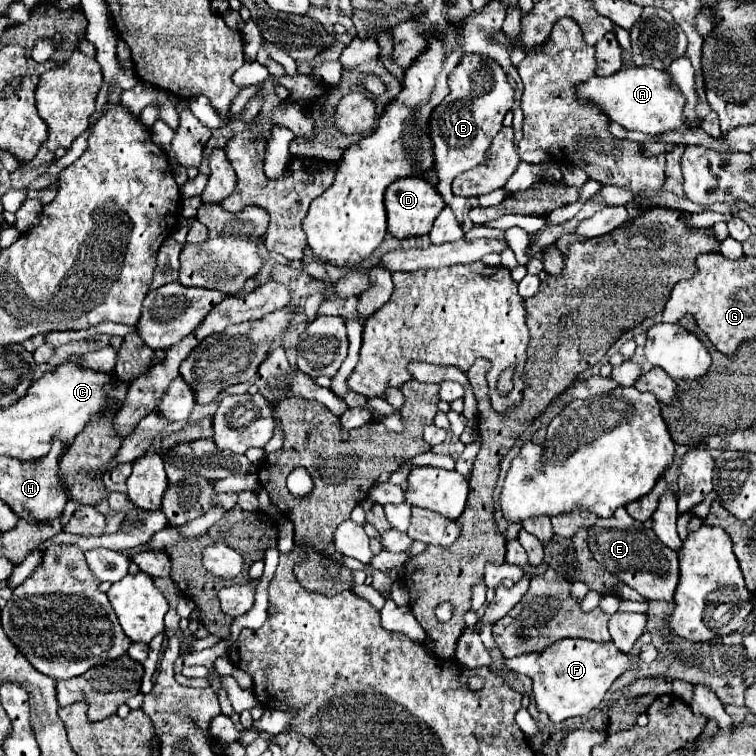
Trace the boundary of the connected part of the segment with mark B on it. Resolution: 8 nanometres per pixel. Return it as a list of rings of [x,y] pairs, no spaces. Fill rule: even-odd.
[[[464,54],[448,82],[450,94],[442,100],[442,104],[436,106],[430,116],[430,138],[440,178],[438,192],[446,204],[454,200],[452,180],[482,162],[486,146],[490,146],[494,134],[498,134],[504,114],[514,104],[514,88],[510,86],[506,72],[492,58],[482,58],[480,54]]]

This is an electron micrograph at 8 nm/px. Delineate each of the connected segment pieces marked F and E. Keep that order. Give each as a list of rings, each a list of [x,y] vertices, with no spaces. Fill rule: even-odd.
[[[564,638],[554,642],[544,652],[534,652],[518,658],[502,658],[502,662],[516,674],[524,674],[534,682],[534,700],[540,712],[546,712],[554,724],[572,716],[584,716],[596,708],[612,682],[630,666],[628,654],[620,652],[614,642],[594,642]]]
[[[618,508],[610,518],[598,518],[598,522],[588,530],[588,546],[594,558],[612,574],[616,574],[624,584],[638,590],[646,600],[666,600],[672,602],[680,566],[678,554],[668,548],[654,530],[646,530],[642,522],[634,520],[626,508]]]

